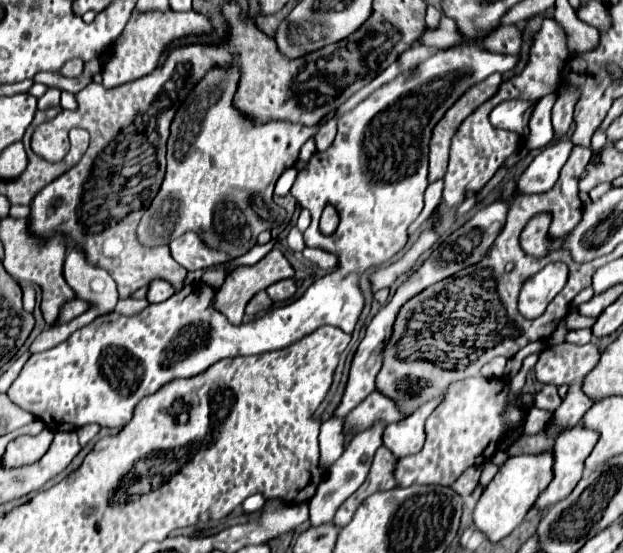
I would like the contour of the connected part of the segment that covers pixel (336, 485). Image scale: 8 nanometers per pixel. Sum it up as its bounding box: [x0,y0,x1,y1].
[310,424,384,526]

